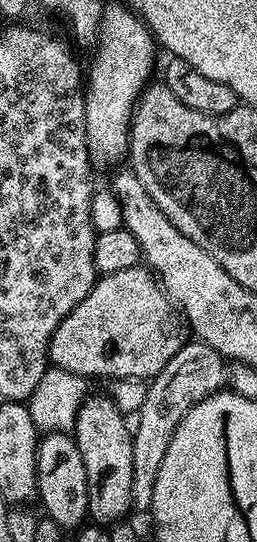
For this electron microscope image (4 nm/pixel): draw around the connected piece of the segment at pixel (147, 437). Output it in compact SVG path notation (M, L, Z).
M199 340L185 341L184 346L158 372L156 378L147 383L148 391L134 418L132 431L132 451L134 452L134 484L132 485L132 505L138 511L151 511L154 500L154 484L158 480L158 468L166 460L166 448L178 428L178 424L194 408L212 394L223 391L228 381L226 359L214 348Z

